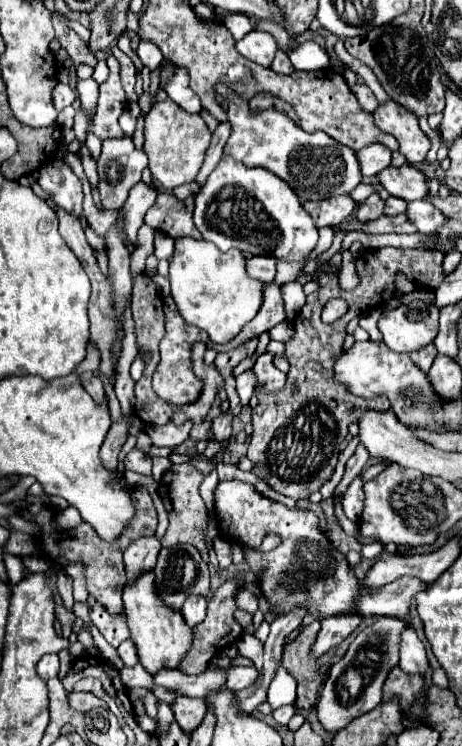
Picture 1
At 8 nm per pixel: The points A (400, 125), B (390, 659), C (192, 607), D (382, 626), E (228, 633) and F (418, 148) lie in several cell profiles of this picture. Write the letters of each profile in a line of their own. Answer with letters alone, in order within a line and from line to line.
A F
B D
C
E

